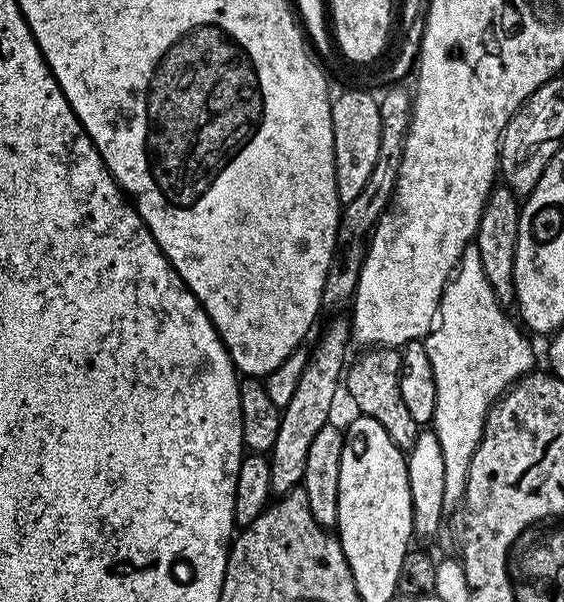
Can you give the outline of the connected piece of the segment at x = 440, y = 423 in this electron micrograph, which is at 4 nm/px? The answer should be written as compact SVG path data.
M476 245L466 247L458 270L451 275L442 294L437 324L424 340L428 361L432 361L432 373L436 377L436 413L432 430L444 453L444 505L447 509L457 508L462 501L468 481L468 465L482 440L486 414L523 375L530 374L536 367L533 345L525 339L527 336L520 330L519 324L514 324L501 310L505 311L494 295L492 285L488 285L488 277L484 277L480 249Z

